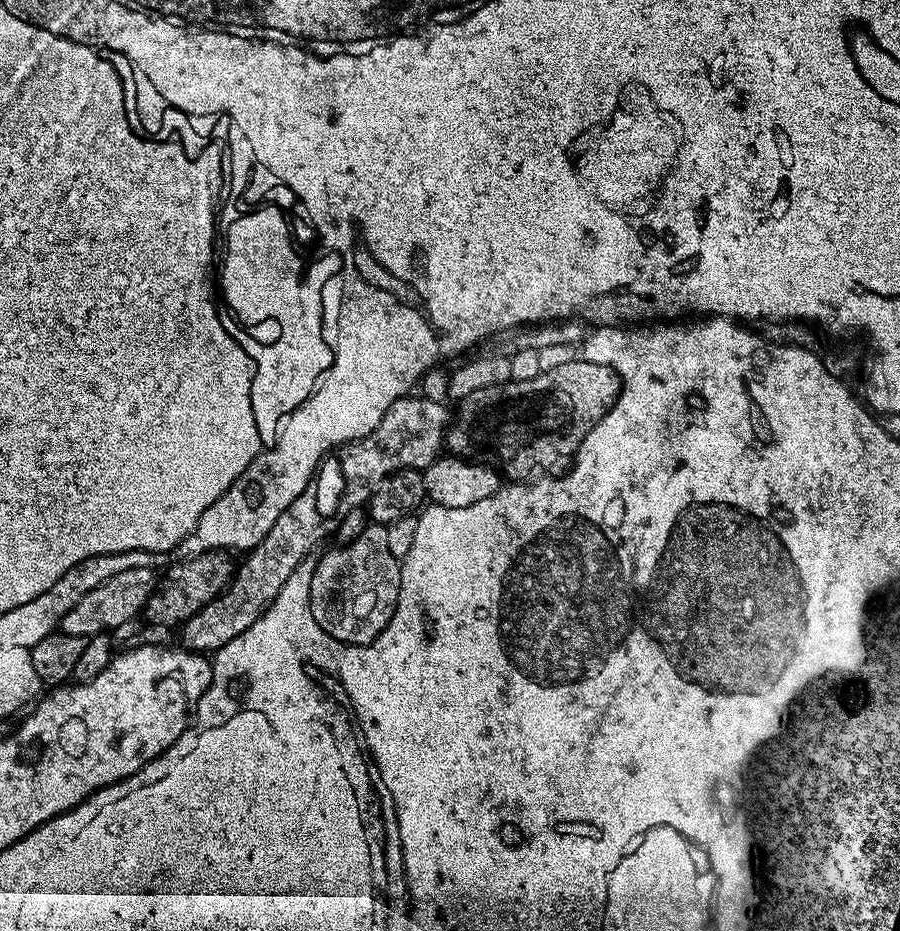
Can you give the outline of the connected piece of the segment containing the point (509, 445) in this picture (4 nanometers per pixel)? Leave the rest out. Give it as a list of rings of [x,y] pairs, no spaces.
[[[577,358],[540,372],[529,381],[509,380],[506,384],[490,386],[486,390],[474,390],[474,394],[459,401],[457,408],[460,409],[456,408],[451,417],[446,435],[447,451],[462,460],[489,465],[503,473],[509,481],[527,481],[537,475],[536,468],[552,468],[559,460],[575,457],[586,434],[590,434],[595,424],[611,411],[612,404],[620,395],[620,386],[616,371],[610,366]]]

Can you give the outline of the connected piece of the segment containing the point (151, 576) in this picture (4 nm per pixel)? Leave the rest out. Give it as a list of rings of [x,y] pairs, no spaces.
[[[151,568],[125,570],[78,598],[78,602],[74,602],[74,606],[70,606],[70,610],[66,610],[66,614],[61,618],[59,631],[85,638],[103,632],[115,633],[115,628],[130,623],[139,612],[141,615],[145,611],[150,594],[156,589],[157,583],[157,573]]]

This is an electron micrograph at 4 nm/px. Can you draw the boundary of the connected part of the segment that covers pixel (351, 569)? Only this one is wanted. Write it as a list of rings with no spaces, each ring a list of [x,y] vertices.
[[[369,523],[358,538],[341,543],[341,548],[316,560],[312,581],[308,584],[312,620],[339,643],[372,643],[394,614],[400,593],[402,564],[390,554],[387,533],[385,525]]]

